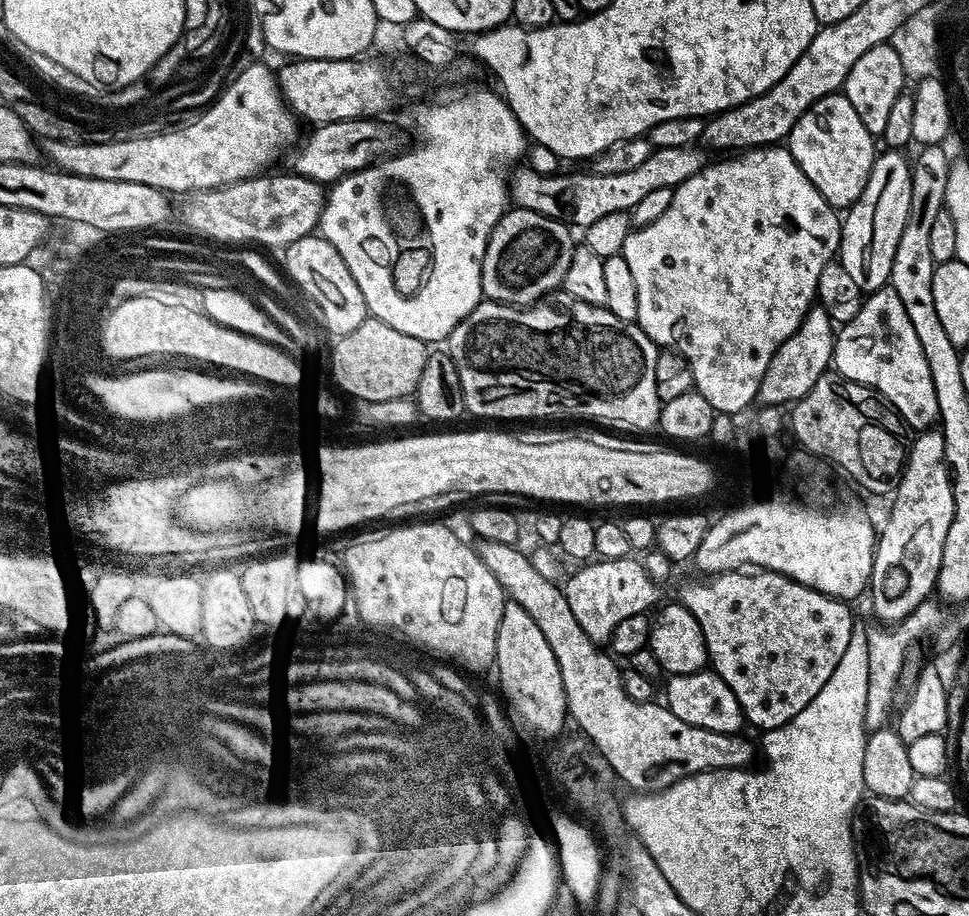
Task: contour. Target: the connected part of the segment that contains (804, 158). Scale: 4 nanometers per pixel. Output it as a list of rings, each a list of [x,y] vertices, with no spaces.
[[[832,96],[822,97],[802,114],[802,118],[798,118],[798,122],[794,122],[786,141],[786,151],[796,159],[802,174],[806,174],[828,204],[837,210],[847,210],[863,194],[872,166],[867,159],[848,160],[847,150],[836,145],[832,127],[840,120],[840,108],[834,101]]]

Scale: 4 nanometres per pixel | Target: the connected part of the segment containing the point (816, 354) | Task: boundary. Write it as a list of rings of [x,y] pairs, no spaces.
[[[820,306],[813,307],[803,313],[796,332],[783,337],[774,354],[770,358],[770,366],[766,366],[766,374],[762,374],[762,382],[756,391],[756,400],[761,405],[791,405],[793,402],[814,390],[814,384],[824,372],[829,371],[832,361],[834,323]]]

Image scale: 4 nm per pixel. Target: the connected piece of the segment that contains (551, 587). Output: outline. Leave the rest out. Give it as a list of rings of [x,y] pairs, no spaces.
[[[477,539],[475,543],[476,557],[491,570],[494,578],[504,587],[507,599],[513,604],[522,606],[522,610],[526,610],[526,614],[530,614],[530,618],[534,618],[534,622],[538,624],[538,630],[542,630],[546,642],[550,642],[550,650],[554,650],[554,658],[558,658],[558,668],[566,690],[569,717],[573,721],[576,719],[577,726],[588,735],[587,743],[604,756],[621,781],[624,779],[632,790],[647,789],[648,775],[666,767],[668,763],[681,764],[685,768],[683,771],[688,774],[737,767],[735,735],[718,732],[715,728],[700,728],[696,724],[682,722],[682,718],[675,716],[663,703],[638,704],[629,698],[624,689],[621,669],[619,667],[616,669],[617,661],[611,655],[603,656],[596,649],[599,647],[582,630],[582,626],[578,626],[578,620],[571,613],[563,587],[538,574],[529,557],[524,552],[523,554],[519,552],[519,547],[482,539]]]

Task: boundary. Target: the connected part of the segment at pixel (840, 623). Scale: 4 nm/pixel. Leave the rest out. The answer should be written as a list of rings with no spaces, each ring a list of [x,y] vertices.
[[[737,570],[713,575],[709,580],[709,584],[689,586],[686,606],[702,626],[711,671],[730,686],[747,723],[749,720],[759,730],[767,730],[790,722],[837,675],[836,667],[852,644],[851,607],[777,572]]]

